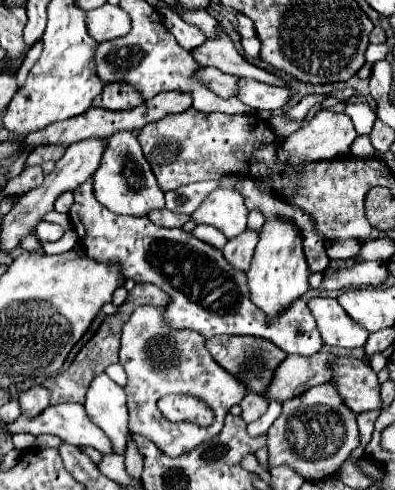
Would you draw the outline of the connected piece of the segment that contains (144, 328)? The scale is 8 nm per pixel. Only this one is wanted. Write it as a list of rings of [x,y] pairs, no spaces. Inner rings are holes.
[[[141,305],[131,313],[121,331],[119,363],[127,371],[127,407],[129,407],[129,427],[131,433],[139,433],[151,439],[169,457],[179,457],[193,451],[203,441],[217,437],[223,427],[225,415],[235,403],[241,403],[247,389],[231,377],[223,367],[215,365],[213,357],[207,353],[205,337],[191,329],[171,329],[165,321],[165,307]],[[169,393],[189,393],[201,397],[215,413],[211,427],[201,429],[187,423],[171,423],[157,411],[157,401]]]

